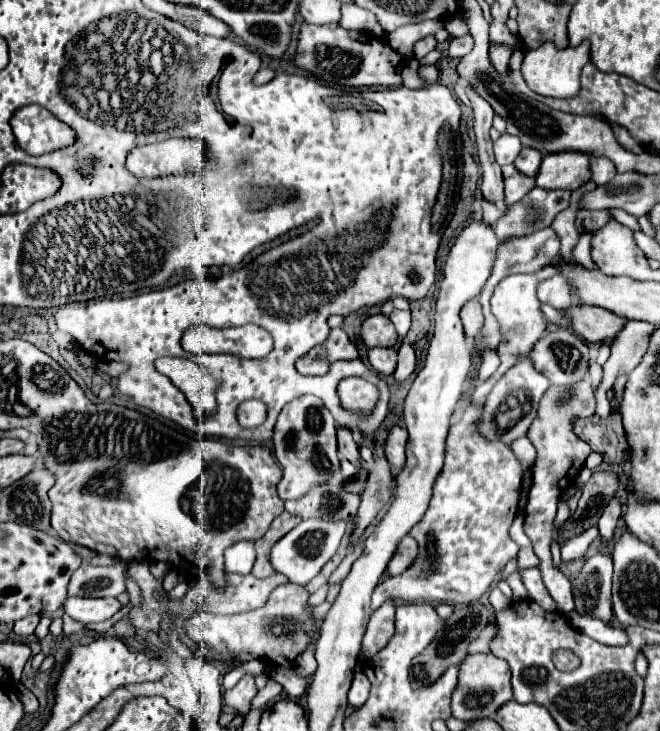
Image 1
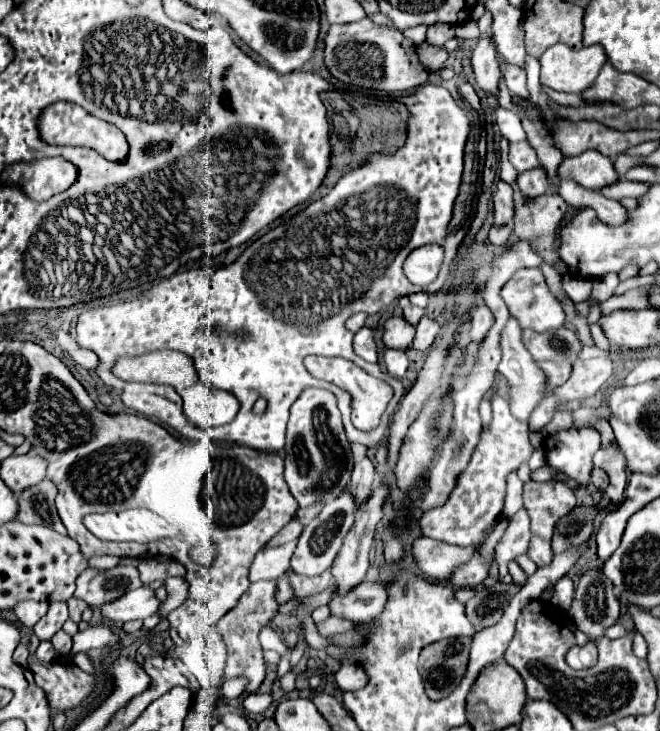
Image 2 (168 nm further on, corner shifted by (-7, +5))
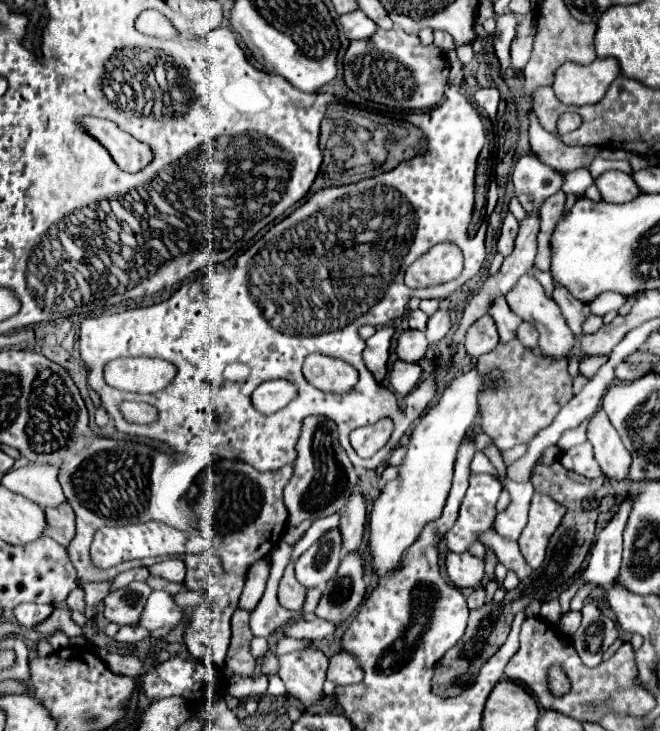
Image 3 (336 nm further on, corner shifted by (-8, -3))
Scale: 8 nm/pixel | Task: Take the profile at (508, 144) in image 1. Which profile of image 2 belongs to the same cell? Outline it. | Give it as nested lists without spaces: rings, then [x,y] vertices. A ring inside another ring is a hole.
[[[513,142],[509,146],[509,162],[515,166],[517,172],[527,172],[541,166],[535,150],[527,142]]]

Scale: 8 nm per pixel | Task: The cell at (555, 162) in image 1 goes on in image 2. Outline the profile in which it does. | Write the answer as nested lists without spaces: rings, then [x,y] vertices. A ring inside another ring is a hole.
[[[583,152],[573,158],[565,158],[559,166],[561,180],[575,180],[585,188],[601,190],[619,182],[619,174],[613,160],[599,152]]]

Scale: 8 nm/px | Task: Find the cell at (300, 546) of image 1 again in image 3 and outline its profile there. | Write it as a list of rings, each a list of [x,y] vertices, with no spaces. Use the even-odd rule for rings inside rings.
[[[332,528],[332,532],[326,532],[298,558],[296,580],[306,588],[326,584],[338,570],[342,556],[340,552],[342,552],[340,530]]]

